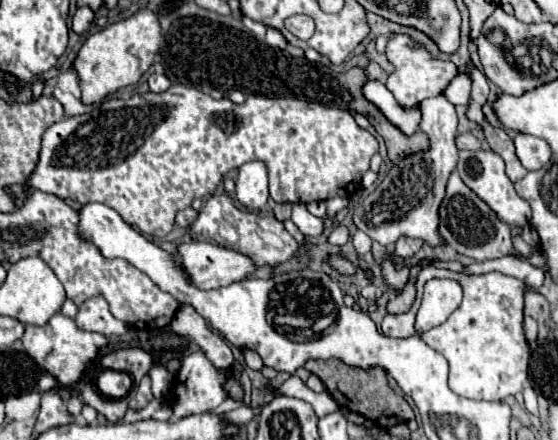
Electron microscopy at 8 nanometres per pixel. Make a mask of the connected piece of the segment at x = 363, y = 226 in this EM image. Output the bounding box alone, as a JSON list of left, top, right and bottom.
[353,94,457,248]

